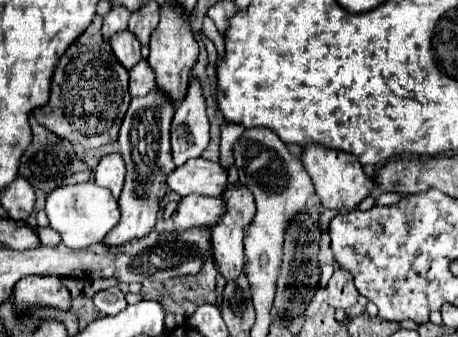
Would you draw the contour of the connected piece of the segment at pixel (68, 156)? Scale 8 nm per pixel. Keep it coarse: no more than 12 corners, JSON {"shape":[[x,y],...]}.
{"shape":[[33,115],[19,177],[45,193],[87,171],[73,145]]}

